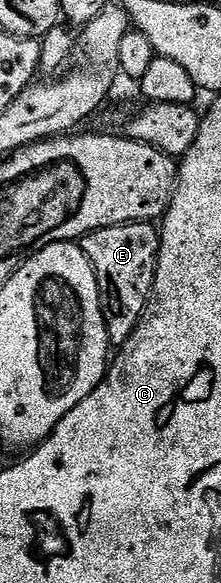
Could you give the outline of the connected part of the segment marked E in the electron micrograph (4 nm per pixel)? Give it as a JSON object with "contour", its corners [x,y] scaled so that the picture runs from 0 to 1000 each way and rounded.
{"contour":[[[674,381],[525,384],[367,407],[362,422],[439,472],[457,499],[457,530],[498,592],[543,593],[593,580],[638,549],[692,499],[692,472],[710,468],[710,431],[729,420],[715,393]]]}

